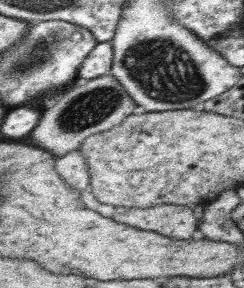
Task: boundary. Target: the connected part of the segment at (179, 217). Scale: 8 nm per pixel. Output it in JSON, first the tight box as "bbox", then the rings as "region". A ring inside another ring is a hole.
{"bbox":[115,205,195,238],"region":[[[166,205],[152,206],[149,209],[135,207],[115,207],[115,222],[135,226],[139,230],[155,230],[167,234],[167,238],[191,238],[195,232],[195,216],[187,206]]]}

